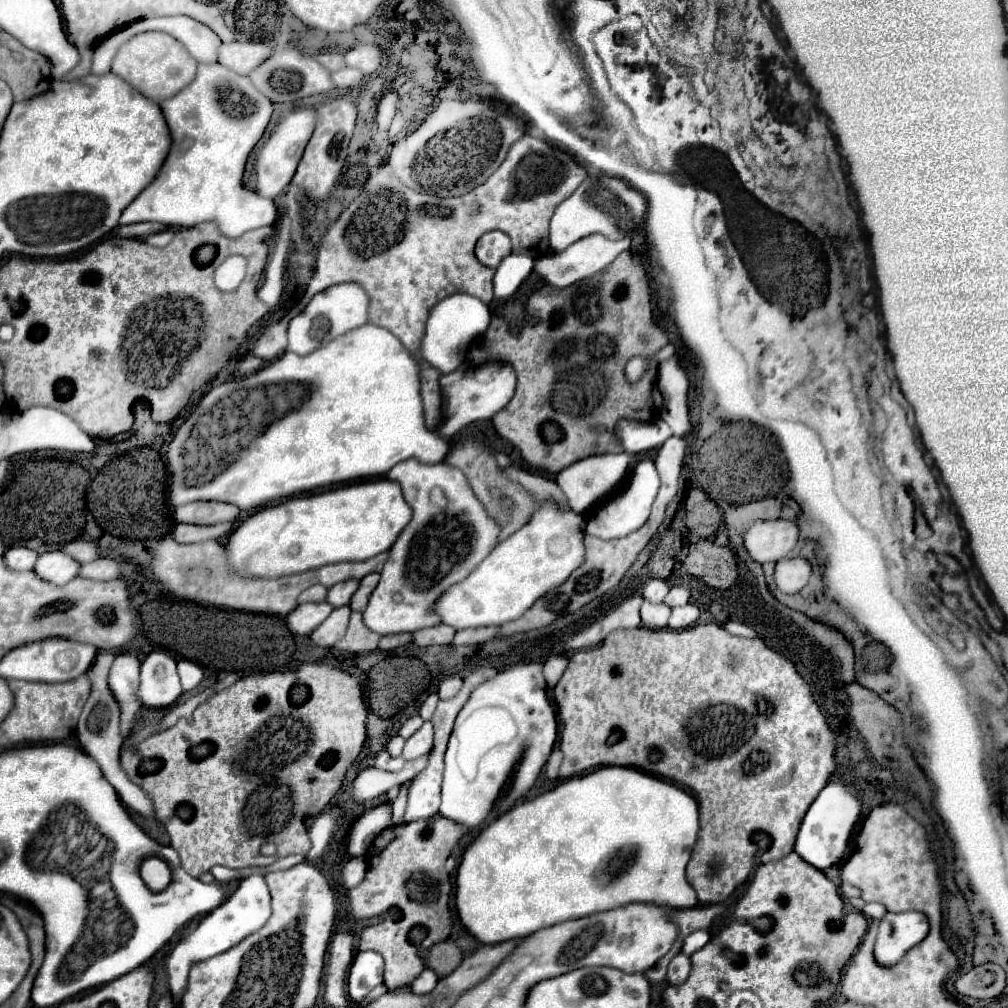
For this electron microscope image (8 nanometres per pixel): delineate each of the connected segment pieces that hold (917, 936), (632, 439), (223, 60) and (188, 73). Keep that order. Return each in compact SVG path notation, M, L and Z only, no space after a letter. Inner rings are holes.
M887 912L887 916L881 920L879 924L879 936L875 942L875 958L879 964L883 966L893 966L897 964L907 950L911 950L913 946L917 946L921 940L925 940L925 936L929 934L929 920L923 912L901 912L901 914L891 914Z
M621 420L617 424L617 436L623 444L623 448L631 454L641 454L659 448L663 440L671 438L671 428L663 422L633 422L633 420Z
M231 42L219 48L219 64L231 68L241 76L247 76L251 70L263 64L271 52L273 48L265 42Z
M143 32L133 36L119 48L111 66L111 72L127 80L133 88L137 88L141 94L157 104L159 100L167 100L167 96L175 96L175 92L181 92L187 84L191 84L191 80L195 78L195 70L195 58L191 58L187 48L179 44L179 40L165 32Z

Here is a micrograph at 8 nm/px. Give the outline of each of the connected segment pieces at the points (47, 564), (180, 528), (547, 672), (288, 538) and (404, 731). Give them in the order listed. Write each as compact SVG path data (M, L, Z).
M63 550L57 552L45 552L39 556L37 564L35 564L35 572L43 578L49 580L53 584L67 584L69 580L73 580L79 574L81 564L71 558L69 554L65 554Z
M233 522L227 524L213 524L213 526L197 526L197 524L175 524L173 538L181 544L203 542L203 540L219 540L233 532Z
M555 654L555 656L549 656L543 664L543 676L545 676L545 682L549 688L555 688L557 682L561 680L563 672L567 670L569 666L569 658L563 656L563 654Z
M373 480L351 484L335 490L327 490L313 496L289 498L277 506L263 508L245 520L229 538L227 556L229 564L247 576L265 576L265 578L279 578L287 574L299 574L305 570L313 570L325 564L335 562L363 562L381 552L387 552L401 530L411 520L411 506L405 502L401 494L401 484L393 480Z
M411 716L411 718L401 726L399 734L401 734L403 738L409 738L409 736L413 736L413 734L421 728L421 724L423 724L423 718L421 718L421 716Z

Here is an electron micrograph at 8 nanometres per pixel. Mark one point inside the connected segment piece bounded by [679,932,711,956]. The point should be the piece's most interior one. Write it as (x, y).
(692, 943)

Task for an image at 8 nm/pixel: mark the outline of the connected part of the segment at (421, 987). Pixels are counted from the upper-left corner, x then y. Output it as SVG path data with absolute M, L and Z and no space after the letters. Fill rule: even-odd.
M423 970L421 976L411 984L411 992L415 994L427 994L437 984L437 974L433 970Z

